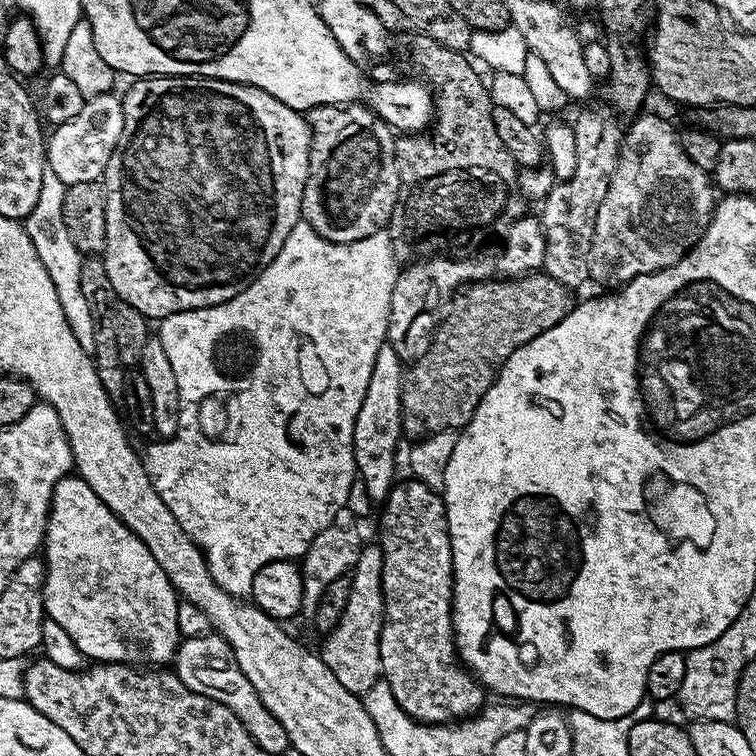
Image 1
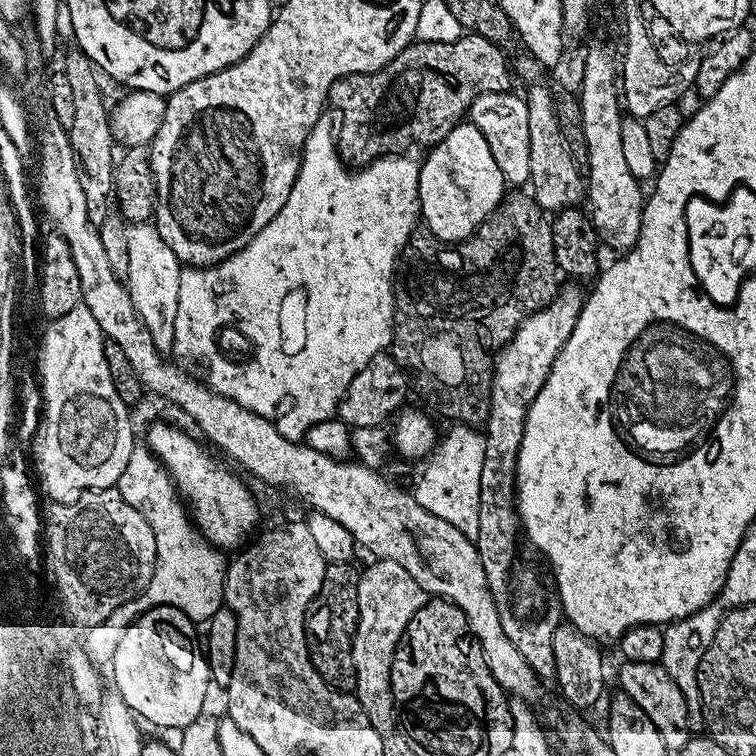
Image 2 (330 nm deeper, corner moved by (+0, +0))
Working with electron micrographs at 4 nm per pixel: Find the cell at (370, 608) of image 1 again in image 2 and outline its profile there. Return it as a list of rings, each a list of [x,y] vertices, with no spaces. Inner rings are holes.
[[[379,558],[371,562],[373,564],[368,569],[360,572],[358,582],[358,622],[352,639],[352,657],[356,671],[354,695],[362,710],[366,710],[366,718],[370,718],[370,726],[375,732],[383,734],[393,731],[398,724],[396,702],[392,698],[392,659],[410,618],[414,618],[416,611],[424,605],[426,593],[402,566],[398,566],[397,562]]]

